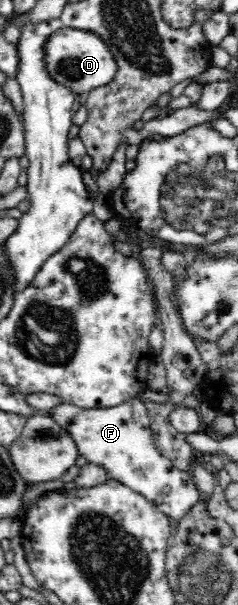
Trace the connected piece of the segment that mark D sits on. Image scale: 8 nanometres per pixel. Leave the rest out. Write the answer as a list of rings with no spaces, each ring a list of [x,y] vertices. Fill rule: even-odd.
[[[61,27],[48,38],[46,43],[46,69],[49,76],[76,95],[106,86],[116,77],[117,63],[106,42],[95,33]]]

